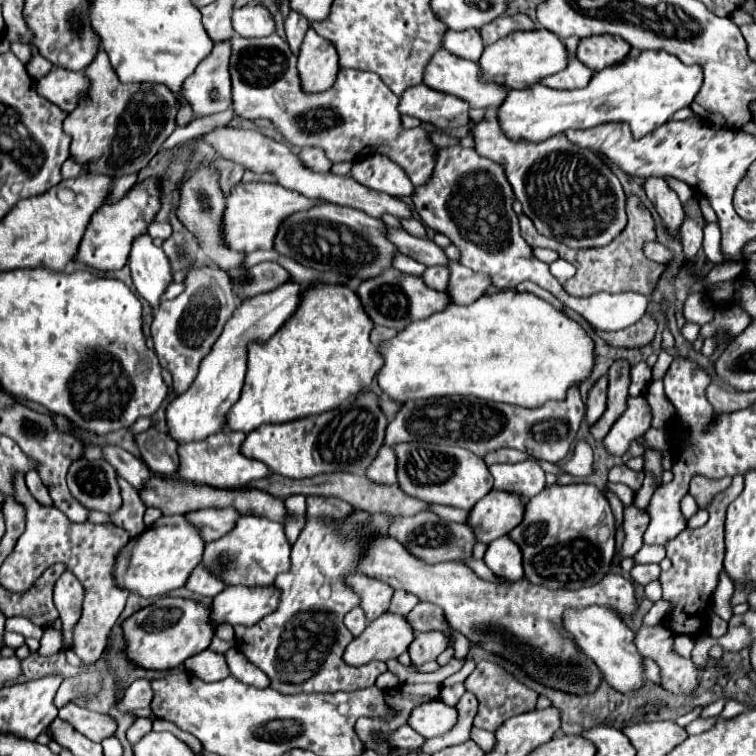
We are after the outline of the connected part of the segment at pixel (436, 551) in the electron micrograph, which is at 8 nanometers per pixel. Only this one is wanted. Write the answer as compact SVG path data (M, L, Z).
M423 513L423 515L413 515L413 517L397 517L393 527L391 527L391 537L399 539L415 557L427 561L427 563L445 563L445 561L459 561L459 559L469 559L473 555L475 547L475 533L469 525L463 523L451 523L435 513Z

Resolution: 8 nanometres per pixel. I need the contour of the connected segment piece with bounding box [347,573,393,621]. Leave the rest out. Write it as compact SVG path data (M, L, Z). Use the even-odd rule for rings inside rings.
M349 575L347 583L351 587L355 587L355 591L359 591L361 597L361 609L367 615L367 621L377 619L377 615L385 613L389 609L391 597L393 597L393 587L389 587L387 583L379 581L379 579L371 579L367 575Z

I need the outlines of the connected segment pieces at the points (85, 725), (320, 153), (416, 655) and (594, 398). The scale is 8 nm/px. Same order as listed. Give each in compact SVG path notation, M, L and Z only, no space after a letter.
M65 705L59 709L59 717L63 721L67 721L71 727L75 727L79 733L83 733L85 737L91 737L93 741L103 741L105 737L113 735L115 731L115 723L111 717L101 715L101 713L93 713L85 707L79 705Z
M303 147L303 155L301 155L303 163L307 167L311 167L313 171L329 171L331 169L331 161L327 159L325 151L319 147Z
M431 631L431 633L417 633L415 643L409 647L409 655L413 661L413 667L423 665L427 661L435 661L447 647L447 641L441 633Z
M599 377L595 385L587 391L587 423L595 423L599 415L603 415L607 403L607 377Z

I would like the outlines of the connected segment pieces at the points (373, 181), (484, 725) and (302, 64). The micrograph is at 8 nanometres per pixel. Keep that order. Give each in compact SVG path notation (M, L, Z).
M371 155L367 159L355 161L351 177L373 191L381 191L393 197L411 197L413 191L405 171L383 155Z
M479 661L475 671L465 679L463 685L465 685L465 691L473 693L479 701L479 709L477 709L475 719L473 719L473 725L479 727L479 729L485 729L485 731L495 731L509 717L515 717L515 715L521 715L525 711L535 709L535 701L537 701L536 709L544 709L551 705L546 697L541 696L537 700L535 691L521 685L519 681L513 679L513 675L505 673L499 665L489 663L489 661Z
M313 29L307 31L297 63L303 93L321 93L333 87L339 71L335 47Z

